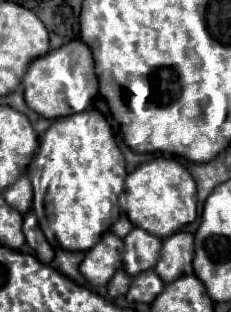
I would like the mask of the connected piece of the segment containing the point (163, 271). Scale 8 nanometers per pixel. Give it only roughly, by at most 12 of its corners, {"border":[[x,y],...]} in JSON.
{"border":[[194,236],[162,240],[156,274],[164,284],[192,274]]}

